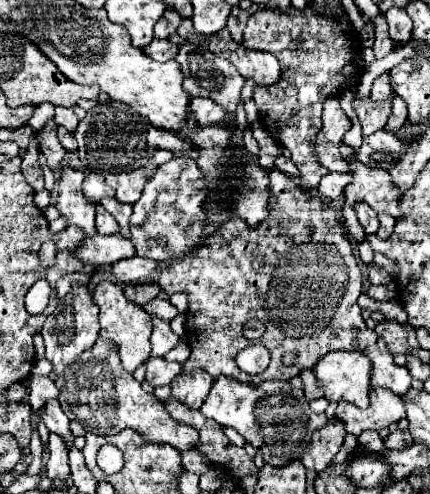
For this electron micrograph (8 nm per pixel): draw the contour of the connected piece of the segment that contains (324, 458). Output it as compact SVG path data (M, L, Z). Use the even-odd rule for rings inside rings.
M330 419L324 427L316 429L312 433L308 451L302 457L304 467L312 469L316 473L326 469L330 465L332 457L340 451L342 443L344 443L344 435L346 435L346 429L342 429L342 421L338 421L338 419Z

